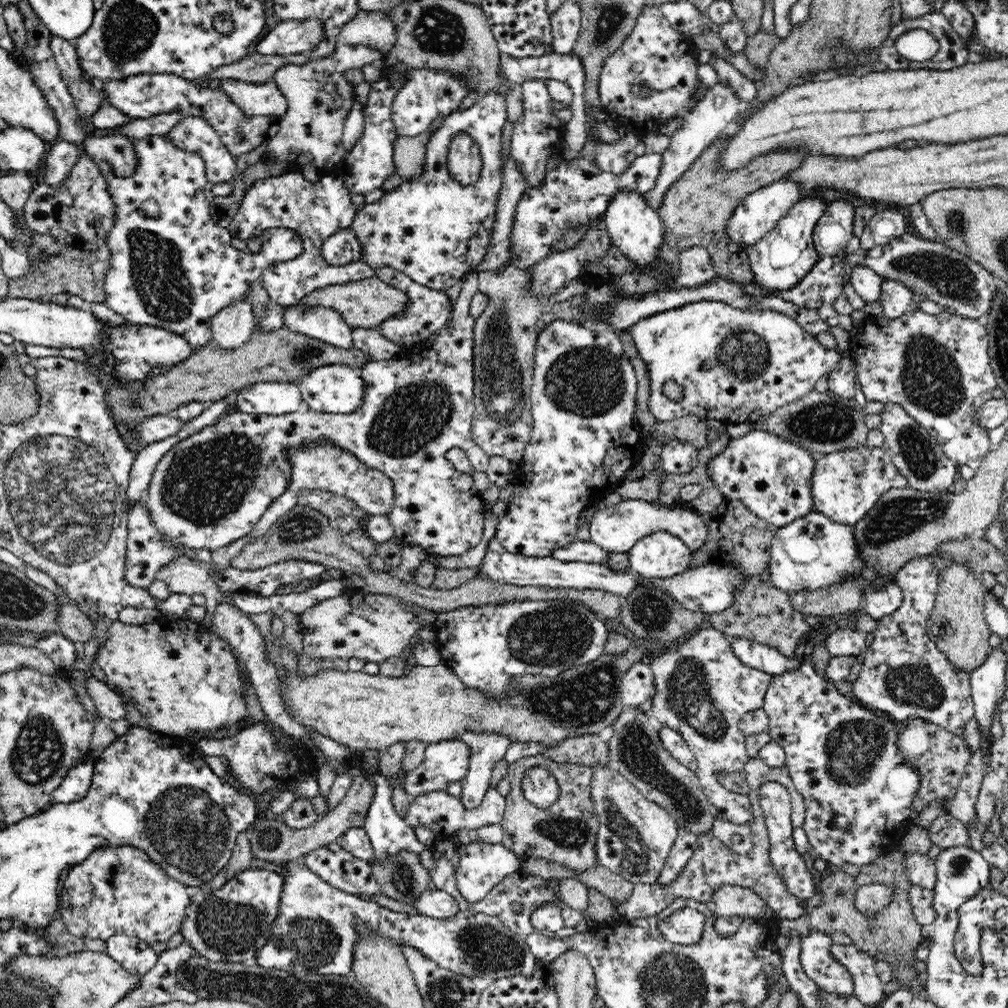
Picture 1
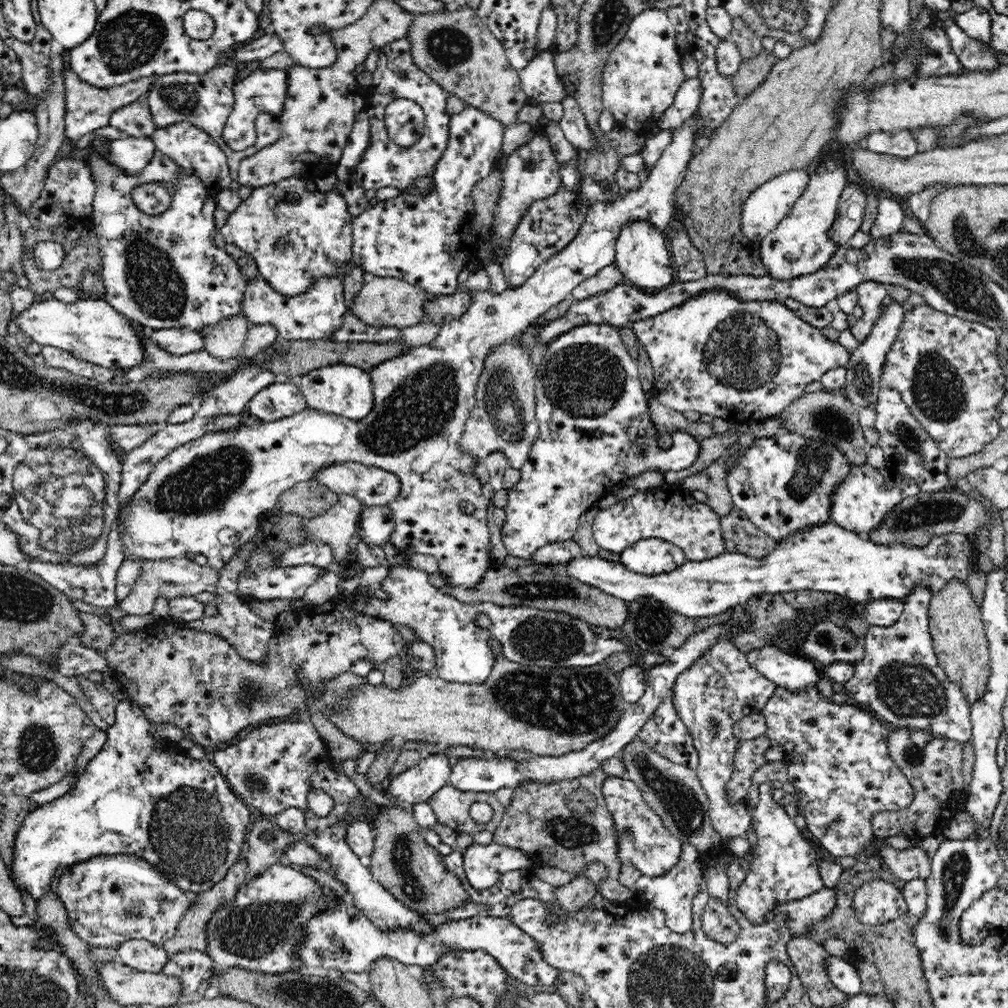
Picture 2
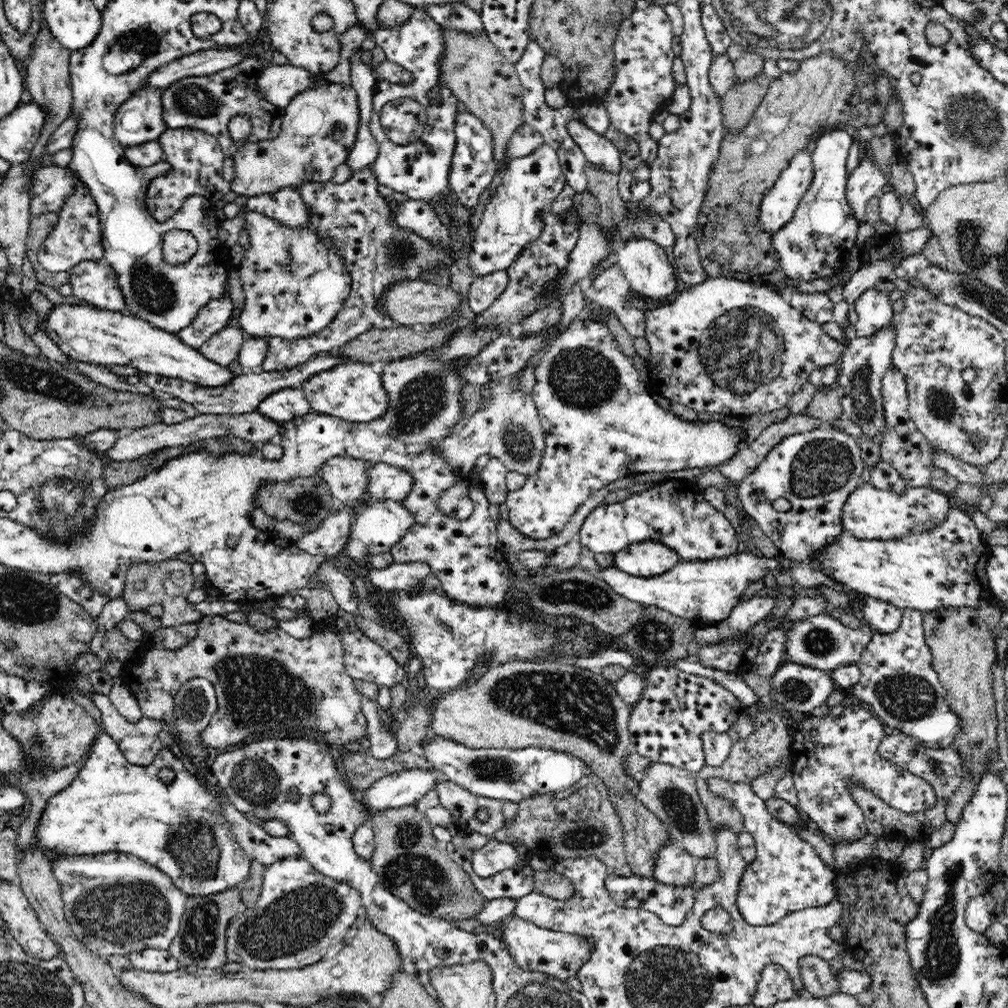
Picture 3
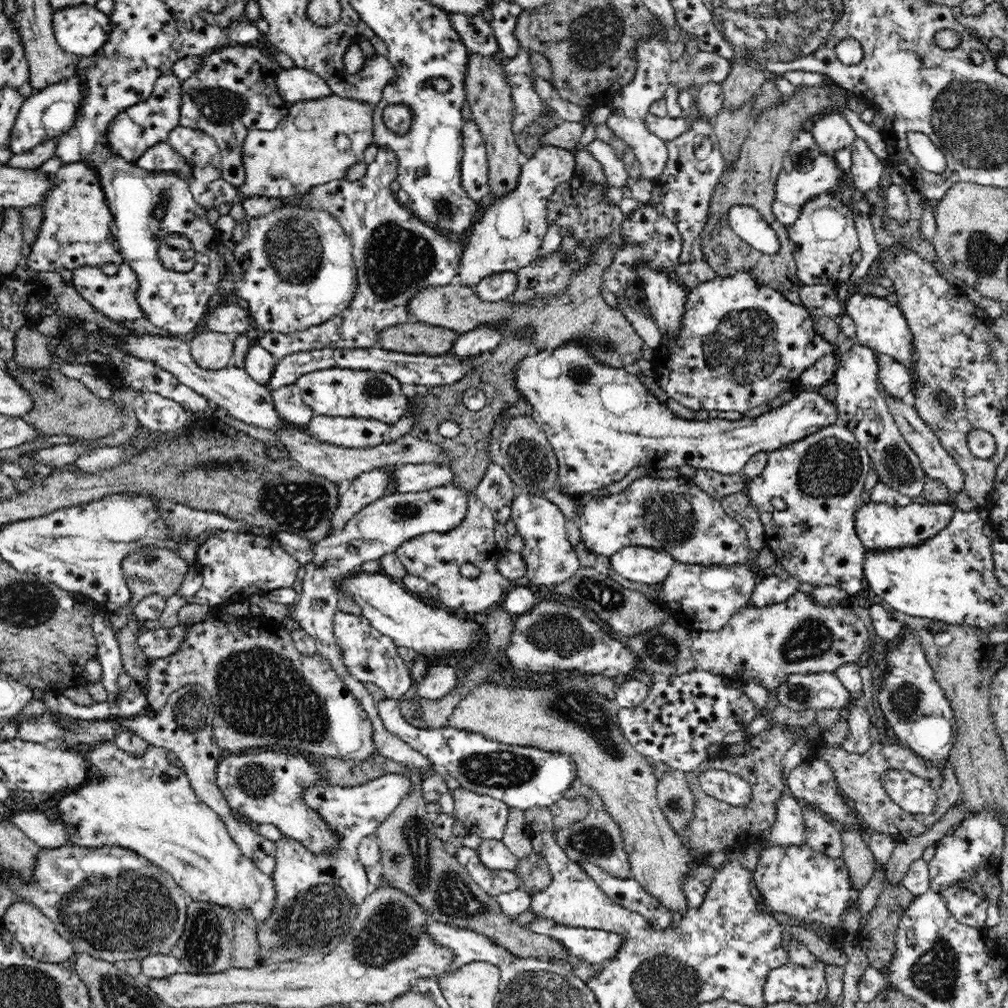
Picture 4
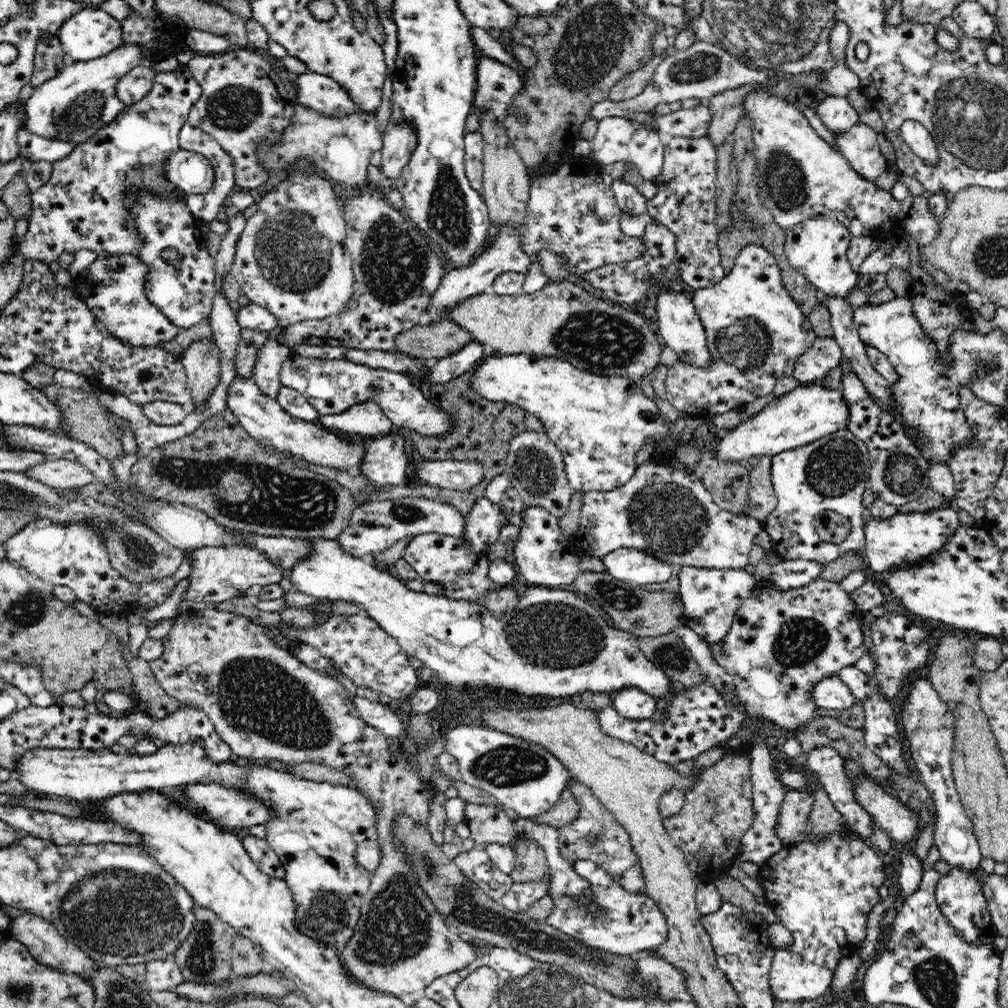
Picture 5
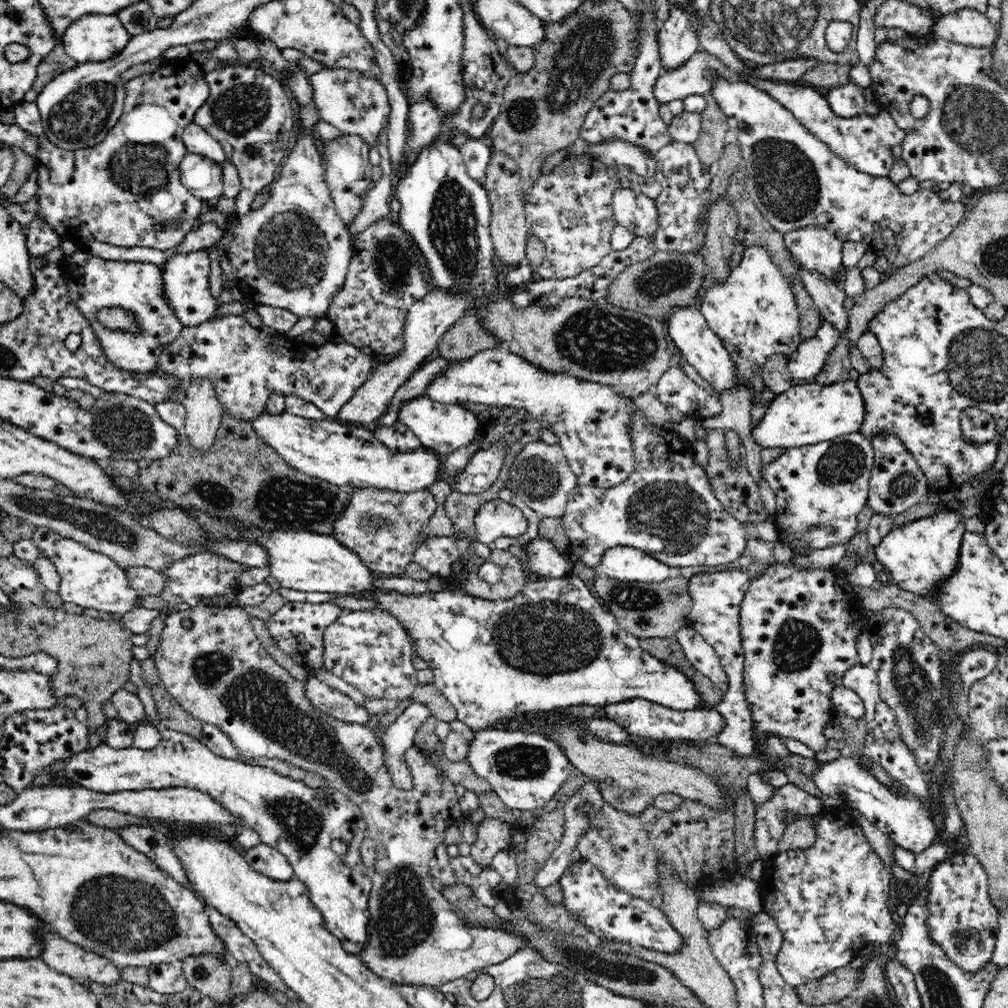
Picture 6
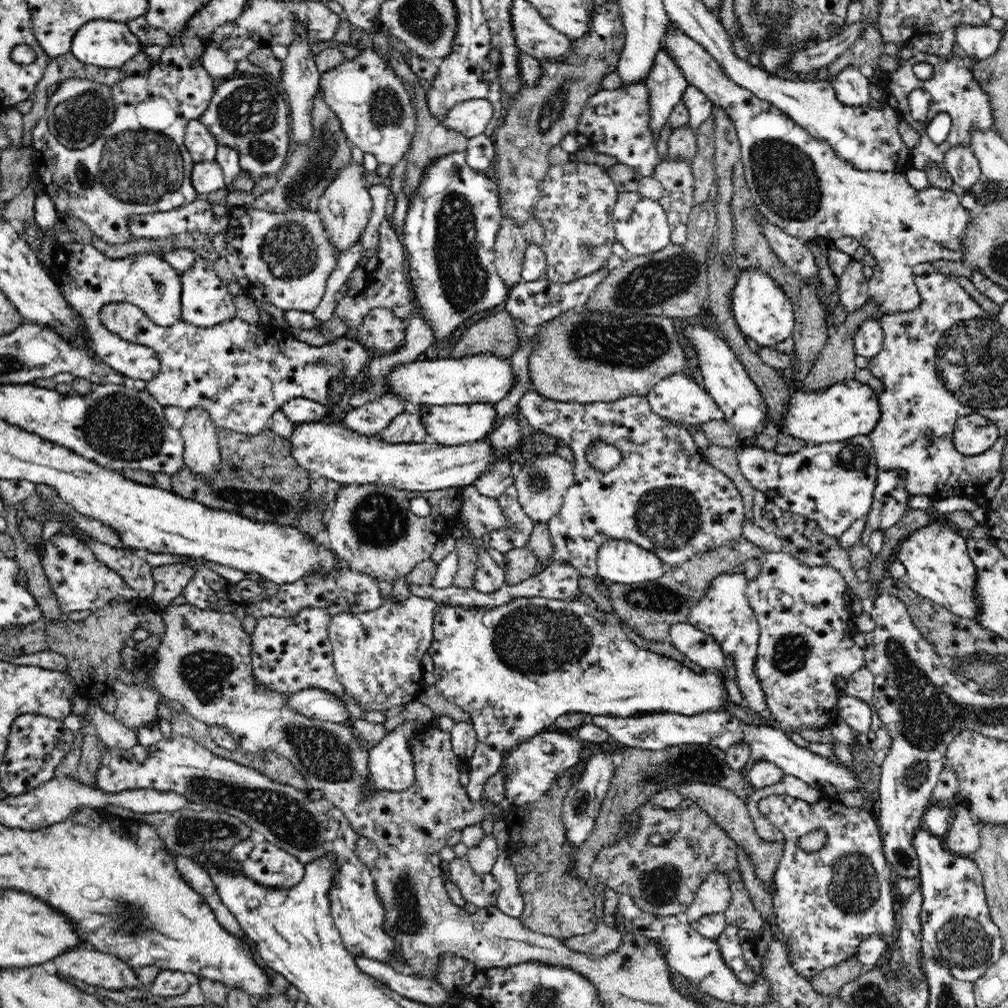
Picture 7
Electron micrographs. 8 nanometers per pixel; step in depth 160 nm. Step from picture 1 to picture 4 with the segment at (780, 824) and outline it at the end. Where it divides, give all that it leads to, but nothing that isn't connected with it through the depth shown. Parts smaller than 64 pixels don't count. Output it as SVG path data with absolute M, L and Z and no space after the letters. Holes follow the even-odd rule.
M725 770L701 772L699 781L706 794L722 799L722 802L729 802L732 806L744 806L746 800L751 798L750 783ZM806 843L796 846L772 845L764 847L759 853L759 861L756 870L752 873L753 883L759 888L761 899L758 902L760 910L777 916L778 912L784 912L788 916L796 916L798 920L806 922L805 928L820 930L820 928L840 928L844 920L846 909L852 908L857 903L860 890L852 886L849 870L843 857L830 858L830 855L821 853L809 847Z

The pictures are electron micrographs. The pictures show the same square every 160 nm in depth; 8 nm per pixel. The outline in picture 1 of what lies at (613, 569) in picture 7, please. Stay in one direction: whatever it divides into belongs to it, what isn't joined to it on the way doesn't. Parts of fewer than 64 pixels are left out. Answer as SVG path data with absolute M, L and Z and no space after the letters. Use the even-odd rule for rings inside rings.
M666 530L649 534L628 552L630 567L646 579L673 578L688 571L693 554L677 536Z

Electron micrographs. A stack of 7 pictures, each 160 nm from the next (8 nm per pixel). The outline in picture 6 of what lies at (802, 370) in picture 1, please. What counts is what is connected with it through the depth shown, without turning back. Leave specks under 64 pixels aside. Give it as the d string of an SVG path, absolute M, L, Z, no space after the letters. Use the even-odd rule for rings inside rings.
M754 245L746 248L741 255L739 265L729 272L726 280L710 287L702 296L700 304L701 313L705 316L708 326L724 344L728 342L730 346L728 350L734 358L738 384L743 384L743 380L750 378L754 372L762 371L763 365L770 356L776 354L790 356L803 341L800 335L800 310L796 304L796 297L786 277L770 259L768 251L764 247ZM671 366L658 379L654 391L660 402L697 421L720 414L722 410L720 399L696 384L679 366Z

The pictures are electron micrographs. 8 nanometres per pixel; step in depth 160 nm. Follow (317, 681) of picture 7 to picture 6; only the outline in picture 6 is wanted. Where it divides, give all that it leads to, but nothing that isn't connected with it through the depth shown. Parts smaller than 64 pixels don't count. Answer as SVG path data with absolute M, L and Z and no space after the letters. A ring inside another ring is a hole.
M287 602L274 616L266 620L266 624L272 637L277 641L277 645L284 652L288 653L292 660L302 664L309 674L312 675L316 671L326 669L323 664L324 632L342 613L341 608L332 602L322 602L322 604Z

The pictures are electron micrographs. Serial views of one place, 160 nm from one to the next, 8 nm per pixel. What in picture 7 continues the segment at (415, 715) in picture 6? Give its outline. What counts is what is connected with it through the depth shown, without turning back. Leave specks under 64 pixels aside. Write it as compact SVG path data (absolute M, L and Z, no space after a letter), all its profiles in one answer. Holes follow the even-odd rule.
M408 721L386 733L380 742L368 749L366 784L362 786L362 795L367 797L376 791L390 790L398 792L408 790L415 782L413 753L410 740L416 728L424 727L420 721Z

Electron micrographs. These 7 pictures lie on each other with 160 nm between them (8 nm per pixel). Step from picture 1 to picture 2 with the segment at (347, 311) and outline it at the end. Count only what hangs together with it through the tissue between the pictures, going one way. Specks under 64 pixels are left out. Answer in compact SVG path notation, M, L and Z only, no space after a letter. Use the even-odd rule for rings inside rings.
M371 276L354 296L352 309L353 313L368 326L403 330L425 321L427 316L425 302L430 298L432 298L432 294L402 278Z

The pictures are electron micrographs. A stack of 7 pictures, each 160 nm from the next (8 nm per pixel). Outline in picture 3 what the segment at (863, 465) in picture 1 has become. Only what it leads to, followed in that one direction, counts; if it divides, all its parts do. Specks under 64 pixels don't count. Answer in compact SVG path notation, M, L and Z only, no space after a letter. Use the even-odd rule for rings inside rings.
M862 481L850 494L842 509L843 530L862 540L894 540L910 533L932 530L942 523L953 508L952 497L928 487L908 487L903 493L874 487L871 481Z

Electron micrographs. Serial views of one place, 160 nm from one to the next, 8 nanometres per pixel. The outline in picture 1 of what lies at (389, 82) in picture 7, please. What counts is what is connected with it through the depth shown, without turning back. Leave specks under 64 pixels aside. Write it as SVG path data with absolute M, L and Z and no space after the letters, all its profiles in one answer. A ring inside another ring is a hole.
M220 79L218 87L230 97L245 116L277 115L286 113L288 102L276 82L248 83L235 79Z

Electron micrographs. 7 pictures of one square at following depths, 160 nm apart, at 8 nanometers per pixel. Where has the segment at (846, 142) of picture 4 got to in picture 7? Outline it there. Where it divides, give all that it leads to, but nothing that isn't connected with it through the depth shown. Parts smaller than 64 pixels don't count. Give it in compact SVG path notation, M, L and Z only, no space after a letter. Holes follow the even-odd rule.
M847 67L832 80L838 101L848 107L866 105L870 97L871 82L858 67Z

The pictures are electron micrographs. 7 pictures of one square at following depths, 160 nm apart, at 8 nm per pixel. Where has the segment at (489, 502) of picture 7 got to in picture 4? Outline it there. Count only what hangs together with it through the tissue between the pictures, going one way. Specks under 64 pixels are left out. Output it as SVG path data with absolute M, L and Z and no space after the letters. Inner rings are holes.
M473 495L470 497L466 516L455 529L445 533L424 533L415 536L404 542L404 545L400 546L395 554L409 574L424 578L429 585L436 585L440 589L437 600L442 602L444 606L449 606L450 609L462 610L466 614L483 615L492 606L501 604L505 594L514 586L508 578L505 578L496 569L496 564L504 551L496 545L494 522L495 518L492 511L482 502L482 499ZM463 564L473 564L480 569L480 575L476 578L464 578L460 574L460 566Z

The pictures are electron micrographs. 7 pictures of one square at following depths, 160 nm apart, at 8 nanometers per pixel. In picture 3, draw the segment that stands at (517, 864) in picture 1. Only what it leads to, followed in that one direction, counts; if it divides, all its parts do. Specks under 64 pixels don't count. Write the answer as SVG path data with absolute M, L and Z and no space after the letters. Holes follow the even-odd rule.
M492 838L482 848L473 851L472 872L488 878L492 874L512 868L518 861L518 852L513 845Z

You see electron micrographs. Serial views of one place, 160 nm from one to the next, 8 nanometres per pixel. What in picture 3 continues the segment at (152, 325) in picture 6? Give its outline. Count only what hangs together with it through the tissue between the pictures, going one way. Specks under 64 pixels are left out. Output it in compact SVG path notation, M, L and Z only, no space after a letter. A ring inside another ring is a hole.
M83 260L69 270L72 292L79 300L91 305L124 313L125 298L117 285L117 273L109 264L101 261Z

